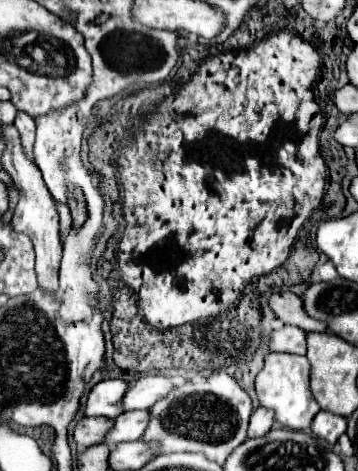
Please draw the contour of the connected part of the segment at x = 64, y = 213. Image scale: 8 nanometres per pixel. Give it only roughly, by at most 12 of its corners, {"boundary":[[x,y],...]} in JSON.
{"boundary":[[55,202],[59,213],[60,240],[63,242],[71,221],[68,207]]}

